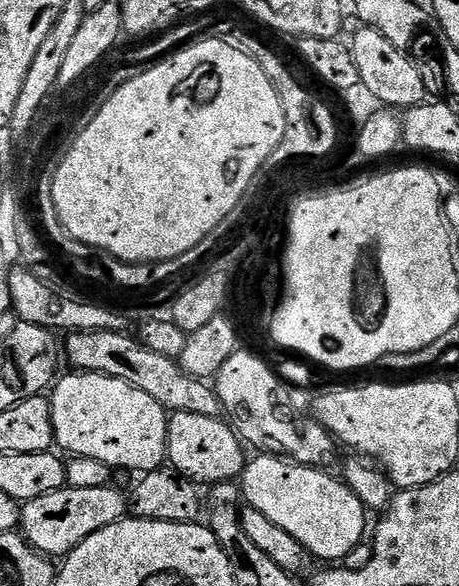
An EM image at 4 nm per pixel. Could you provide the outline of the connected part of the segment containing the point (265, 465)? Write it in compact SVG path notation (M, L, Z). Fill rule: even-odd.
M255 454L247 462L245 471L240 476L242 498L249 506L260 509L268 521L276 521L280 529L292 533L300 545L304 545L315 560L334 559L340 561L351 549L356 549L358 543L363 542L366 531L366 515L368 508L356 497L356 493L341 478L333 479L325 475L325 470L318 467L301 467L285 457L277 455Z

